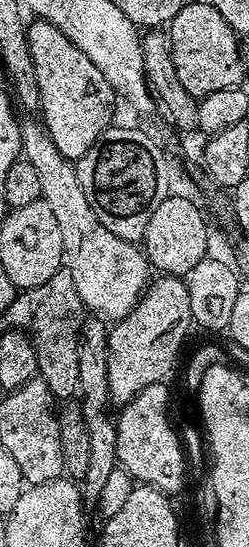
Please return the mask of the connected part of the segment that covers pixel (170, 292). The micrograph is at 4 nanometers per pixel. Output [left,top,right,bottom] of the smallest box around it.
[107,274,193,406]

